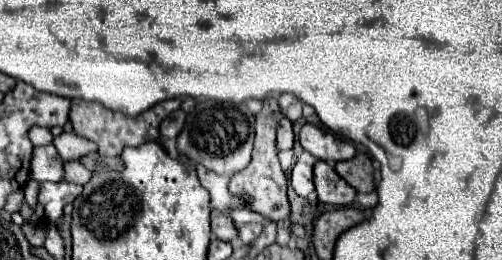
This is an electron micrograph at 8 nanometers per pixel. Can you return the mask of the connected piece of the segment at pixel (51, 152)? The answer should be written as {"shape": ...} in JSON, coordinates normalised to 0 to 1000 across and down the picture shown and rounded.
{"shape":[[[110,562],[70,569],[62,685],[74,700],[125,700],[125,615]]]}

